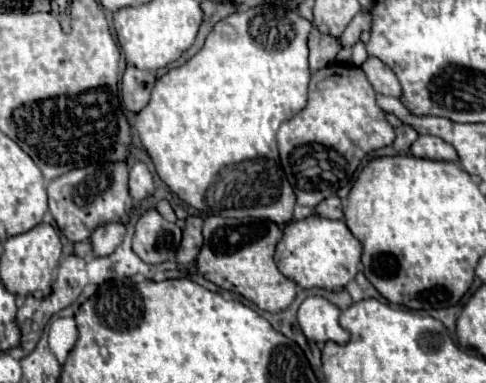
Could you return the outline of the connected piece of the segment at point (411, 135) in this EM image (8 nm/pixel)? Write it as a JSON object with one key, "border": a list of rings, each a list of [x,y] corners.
{"border":[[[402,123],[400,127],[396,127],[396,139],[394,139],[394,149],[398,155],[406,155],[410,145],[418,139],[418,133],[414,127]]]}

